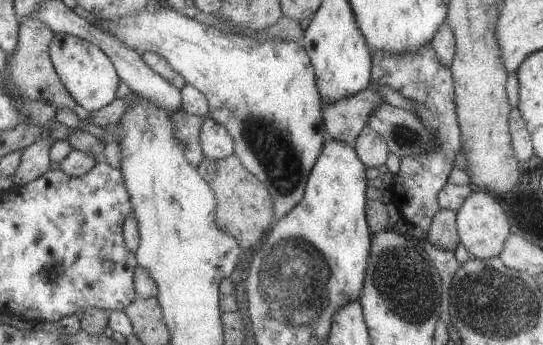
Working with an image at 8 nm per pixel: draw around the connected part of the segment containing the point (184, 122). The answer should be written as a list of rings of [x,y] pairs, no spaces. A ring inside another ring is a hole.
[[[177,110],[171,114],[173,139],[179,141],[185,161],[195,168],[204,159],[198,141],[201,123],[203,119],[187,114],[185,111]]]

